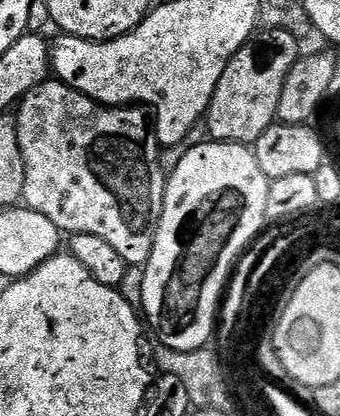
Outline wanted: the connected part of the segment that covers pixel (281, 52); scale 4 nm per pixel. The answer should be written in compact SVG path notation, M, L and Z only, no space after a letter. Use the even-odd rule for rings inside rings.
M268 30L252 37L229 60L221 80L211 97L211 107L205 115L205 126L217 142L254 144L276 121L281 100L281 88L301 57L300 39L284 30Z

